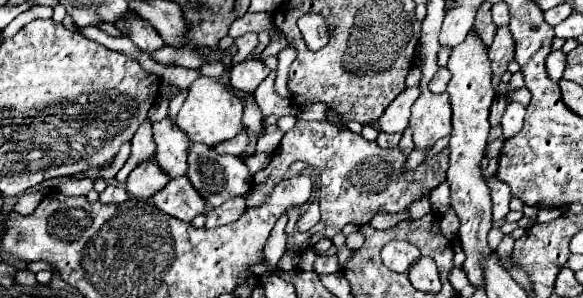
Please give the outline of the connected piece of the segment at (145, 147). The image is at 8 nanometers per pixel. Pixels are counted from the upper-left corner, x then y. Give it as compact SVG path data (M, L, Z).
M148 117L140 123L140 127L138 127L134 139L132 139L132 153L130 153L128 161L117 173L115 179L124 183L136 165L150 161L154 157L154 151L156 151L156 145L154 145L154 137L152 137L152 121Z

